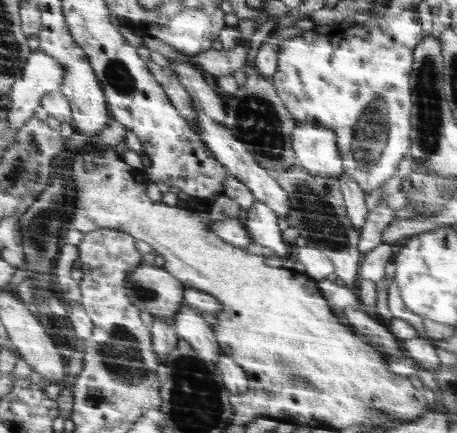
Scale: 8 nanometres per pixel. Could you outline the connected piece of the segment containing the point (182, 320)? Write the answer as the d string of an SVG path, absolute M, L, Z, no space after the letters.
M185 305L177 312L172 324L180 340L186 340L202 359L217 365L221 347L212 327L202 318L198 310L190 309Z

